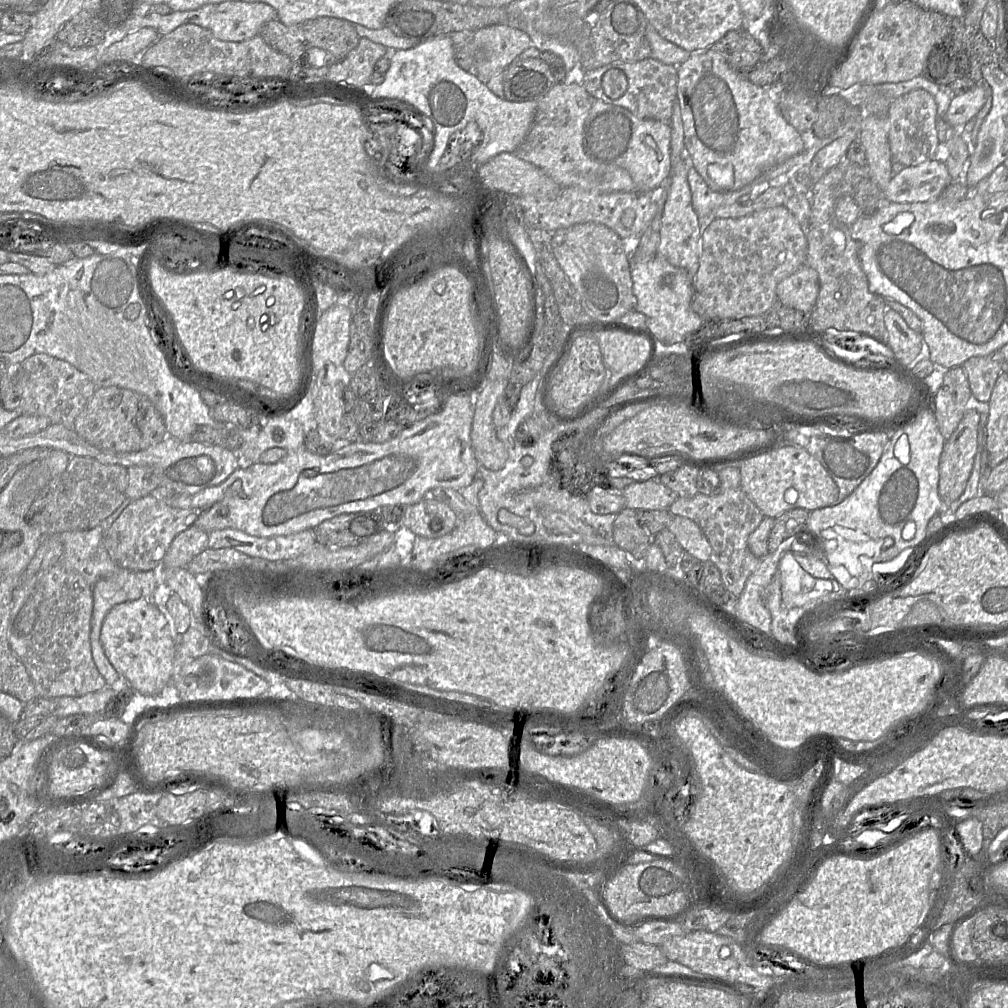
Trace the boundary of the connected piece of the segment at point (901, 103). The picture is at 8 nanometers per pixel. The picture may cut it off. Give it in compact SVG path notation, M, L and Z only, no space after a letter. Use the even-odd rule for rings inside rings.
M916 89L893 99L886 117L892 162L899 162L904 167L917 166L933 158L946 162L946 145L938 139L937 105L931 94Z

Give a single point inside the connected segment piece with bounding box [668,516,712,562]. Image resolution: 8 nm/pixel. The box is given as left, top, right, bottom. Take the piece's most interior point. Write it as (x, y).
(690, 536)

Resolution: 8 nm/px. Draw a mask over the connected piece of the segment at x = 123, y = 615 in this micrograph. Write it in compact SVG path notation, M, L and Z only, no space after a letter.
M140 599L115 605L103 620L100 641L118 674L145 695L159 694L172 682L177 656L177 636L166 616L151 601Z

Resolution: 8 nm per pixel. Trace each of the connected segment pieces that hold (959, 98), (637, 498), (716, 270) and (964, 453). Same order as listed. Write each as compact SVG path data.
M984 81L974 84L966 93L954 96L946 113L946 122L954 130L960 130L977 115L985 104Z
M658 479L634 482L622 491L626 507L638 510L668 510L677 494Z
M785 205L740 218L710 219L702 233L702 255L693 277L693 310L704 320L765 313L775 303L777 284L806 263L807 248L806 233Z
M973 402L949 439L939 463L939 495L950 506L964 492L972 472L978 446L979 413Z

